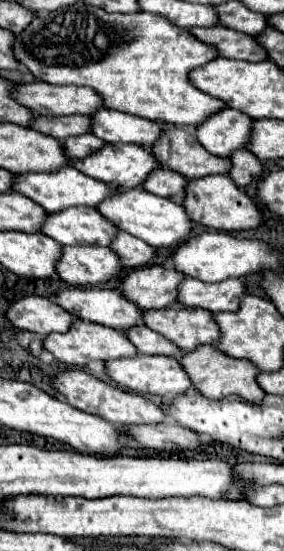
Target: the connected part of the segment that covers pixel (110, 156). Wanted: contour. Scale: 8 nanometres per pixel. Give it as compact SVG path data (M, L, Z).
M103 144L95 154L73 160L79 172L117 188L135 188L145 182L151 170L159 168L155 156L143 146Z

